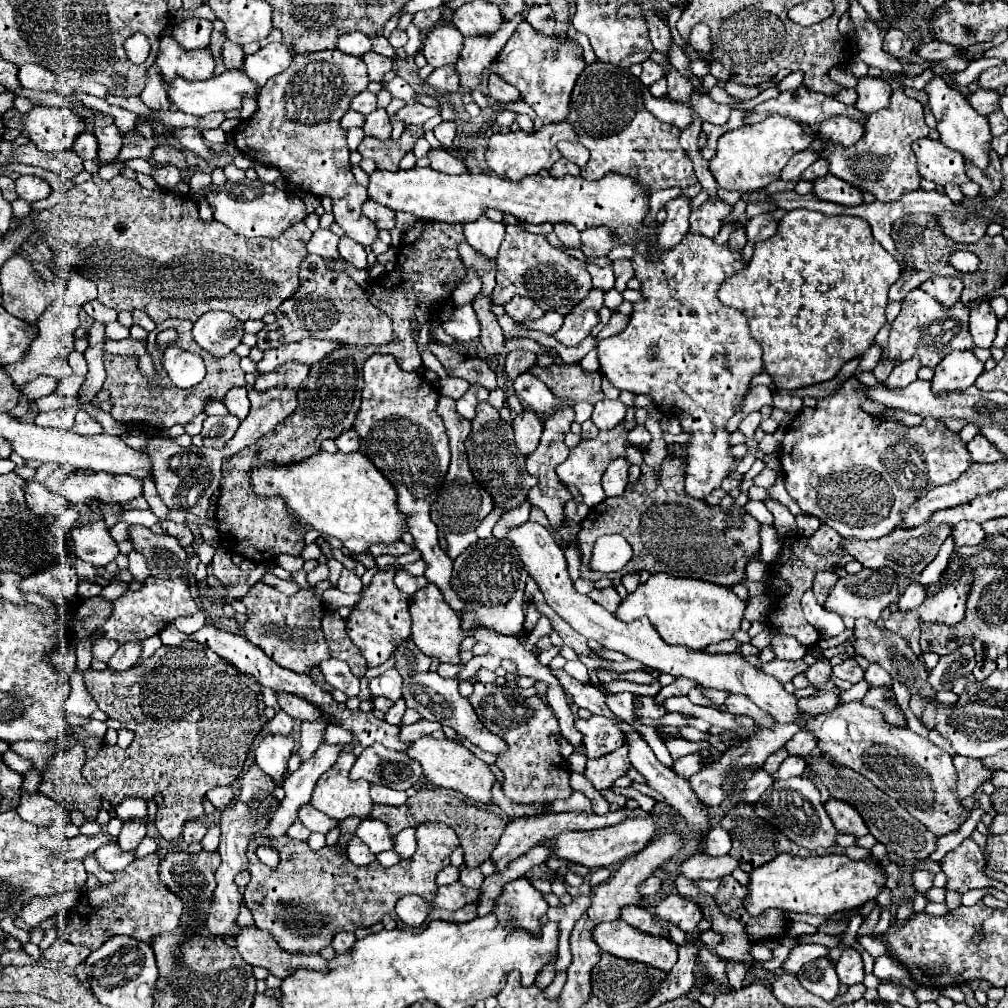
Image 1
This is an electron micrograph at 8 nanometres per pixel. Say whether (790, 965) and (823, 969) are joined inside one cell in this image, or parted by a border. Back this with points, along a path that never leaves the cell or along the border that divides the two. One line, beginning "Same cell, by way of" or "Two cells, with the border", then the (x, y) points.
Two cells, with the border (795, 973), (797, 973), (803, 967), (803, 964), (806, 964), (807, 962), (812, 962), (813, 960), (819, 958), (828, 958)

